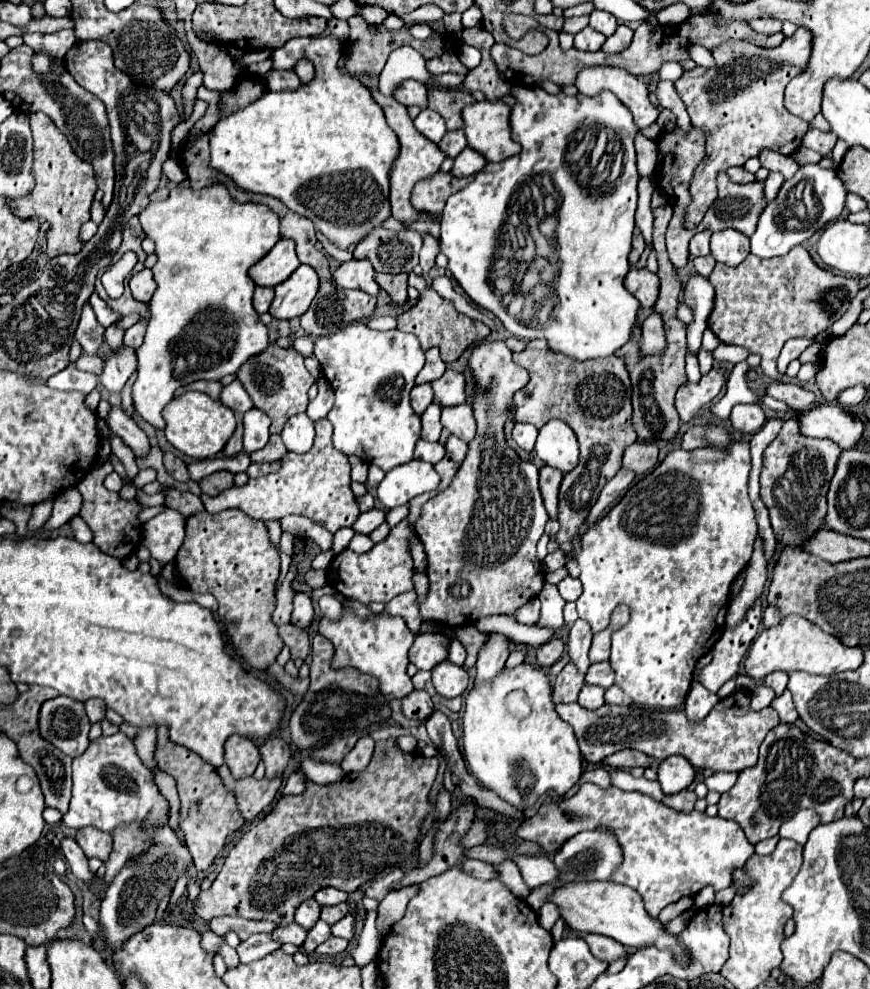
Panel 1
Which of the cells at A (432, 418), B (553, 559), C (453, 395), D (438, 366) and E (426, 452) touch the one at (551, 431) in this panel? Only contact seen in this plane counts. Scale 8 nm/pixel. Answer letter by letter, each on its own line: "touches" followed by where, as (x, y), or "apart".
A: apart
B: apart
C: apart
D: apart
E: apart

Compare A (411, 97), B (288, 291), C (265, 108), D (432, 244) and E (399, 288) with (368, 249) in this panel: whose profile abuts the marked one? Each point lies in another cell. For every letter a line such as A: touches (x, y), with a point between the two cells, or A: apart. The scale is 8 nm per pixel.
A: apart
B: apart
C: touches (366, 235)
D: touches (420, 249)
E: touches (391, 273)

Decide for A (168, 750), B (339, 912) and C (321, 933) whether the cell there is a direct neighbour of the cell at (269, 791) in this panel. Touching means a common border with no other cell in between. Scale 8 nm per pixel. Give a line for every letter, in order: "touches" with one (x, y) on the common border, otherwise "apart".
A: touches (231, 793)
B: apart
C: apart

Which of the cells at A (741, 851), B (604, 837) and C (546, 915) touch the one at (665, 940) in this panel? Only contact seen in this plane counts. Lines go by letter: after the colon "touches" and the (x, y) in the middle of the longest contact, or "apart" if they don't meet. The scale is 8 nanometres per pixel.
A: touches (638, 894)
B: touches (584, 881)
C: touches (556, 907)

